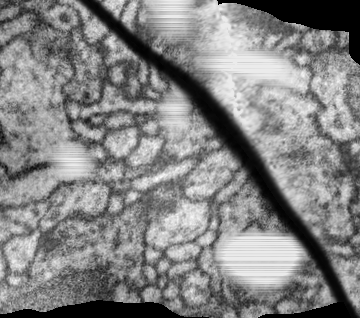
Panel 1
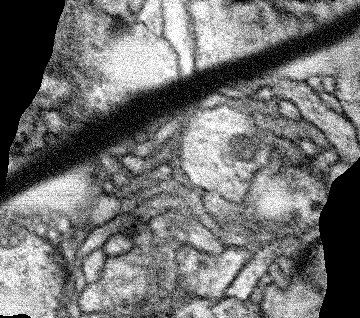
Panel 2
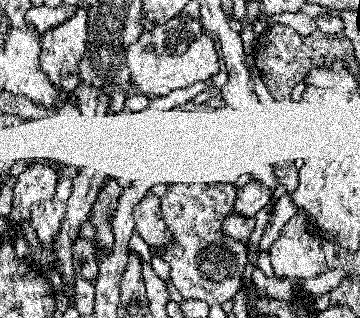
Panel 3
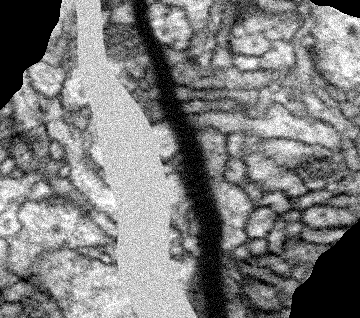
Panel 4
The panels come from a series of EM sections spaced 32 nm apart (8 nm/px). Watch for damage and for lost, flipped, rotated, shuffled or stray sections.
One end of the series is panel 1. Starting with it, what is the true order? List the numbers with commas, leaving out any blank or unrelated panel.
1, 2, 4, 3

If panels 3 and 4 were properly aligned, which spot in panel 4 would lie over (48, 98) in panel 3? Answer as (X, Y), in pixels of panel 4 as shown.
(201, 29)

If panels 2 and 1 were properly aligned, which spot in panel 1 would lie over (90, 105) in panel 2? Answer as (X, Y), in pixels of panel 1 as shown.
(123, 263)

